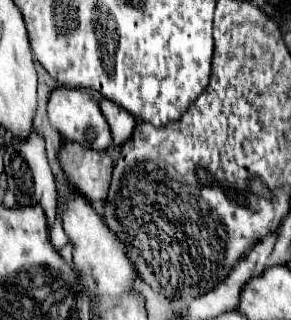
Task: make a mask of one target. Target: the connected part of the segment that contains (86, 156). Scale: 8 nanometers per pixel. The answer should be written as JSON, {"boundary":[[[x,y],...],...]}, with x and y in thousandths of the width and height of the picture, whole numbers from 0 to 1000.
{"boundary":[[[220,444],[199,475],[199,513],[227,556],[316,631],[357,631],[378,581],[392,494],[357,469],[309,469],[261,444]]]}

